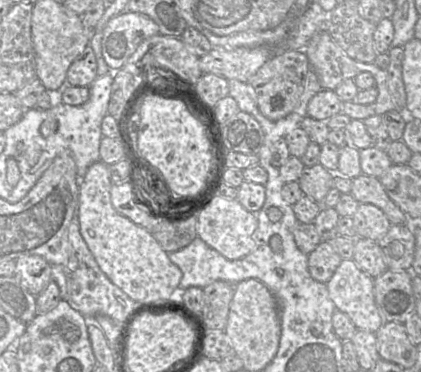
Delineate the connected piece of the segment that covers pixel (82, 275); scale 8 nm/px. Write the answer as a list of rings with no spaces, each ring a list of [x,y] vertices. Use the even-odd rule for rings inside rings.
[[[78,206],[69,225],[70,257],[66,268],[60,265],[51,265],[51,280],[59,289],[62,300],[66,300],[72,308],[79,311],[86,318],[106,315],[115,322],[123,322],[135,312],[139,306],[119,287],[114,285],[99,268],[95,258],[88,249],[80,233],[78,220]]]

